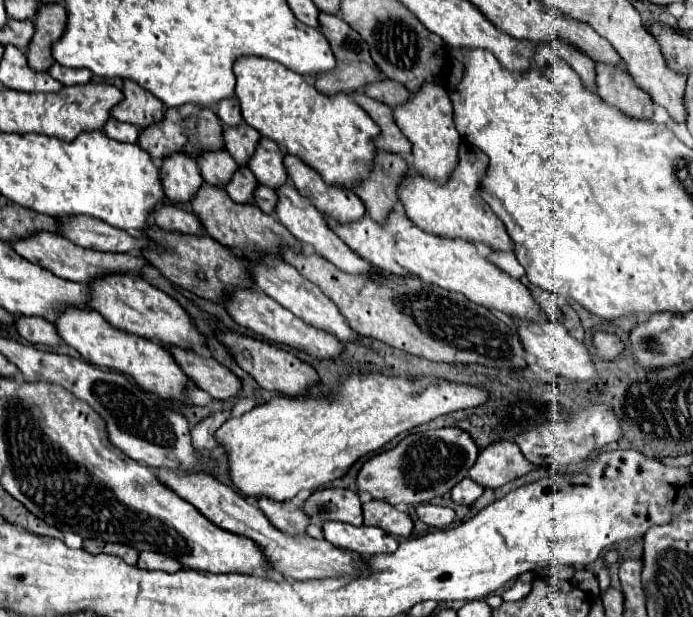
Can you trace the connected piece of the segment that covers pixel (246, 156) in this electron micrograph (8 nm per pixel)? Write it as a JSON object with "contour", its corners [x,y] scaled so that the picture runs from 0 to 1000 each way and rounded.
{"contour":[[[346,201],[341,207],[323,207],[323,230],[326,230],[326,243],[335,250],[335,256],[352,269],[358,266],[358,259],[367,253],[369,237],[375,230],[375,217],[372,211],[364,211],[358,201]]]}

